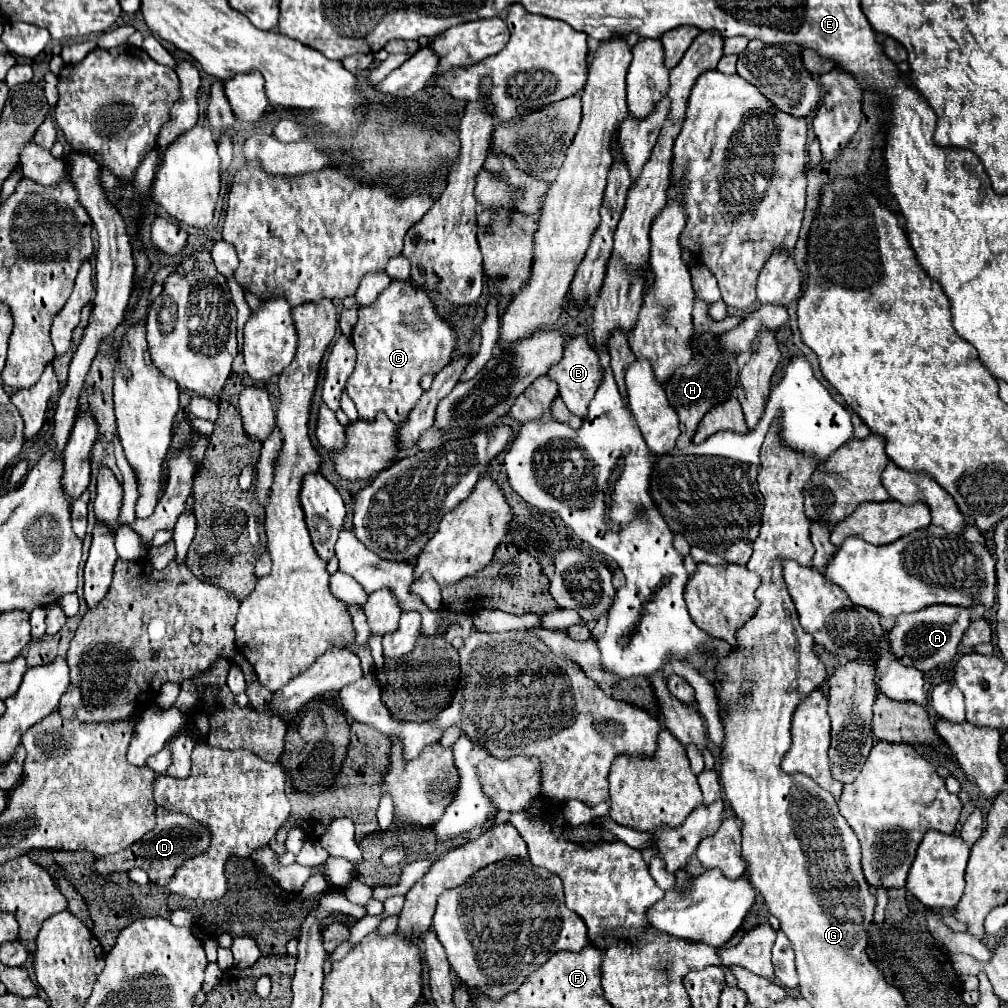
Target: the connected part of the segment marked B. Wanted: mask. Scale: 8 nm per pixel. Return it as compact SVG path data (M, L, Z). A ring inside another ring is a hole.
M570 336L566 340L566 344L564 344L562 360L558 364L554 364L548 370L546 376L558 384L558 392L560 392L560 398L564 400L566 408L572 414L576 414L576 416L586 418L588 402L592 400L592 394L596 392L596 388L600 384L600 362L598 362L598 354L588 344L588 340L584 336Z

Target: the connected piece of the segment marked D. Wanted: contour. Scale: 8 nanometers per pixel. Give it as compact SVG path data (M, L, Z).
M156 806L158 812L158 822L156 826L138 842L132 846L120 850L118 854L112 856L98 856L94 860L94 870L96 874L112 874L112 872L128 872L132 868L142 868L148 872L150 882L164 886L168 884L168 878L176 872L176 866L184 862L184 858L192 858L208 848L208 830L206 826L200 826L198 822L192 822L190 818L184 818L184 814L166 810L162 806Z

